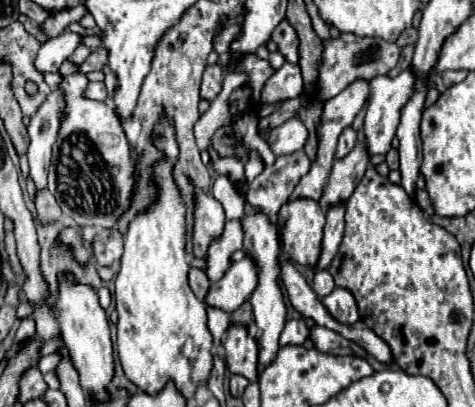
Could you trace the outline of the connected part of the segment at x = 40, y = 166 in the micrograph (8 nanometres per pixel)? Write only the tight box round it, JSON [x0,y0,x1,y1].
[28,90,62,190]

